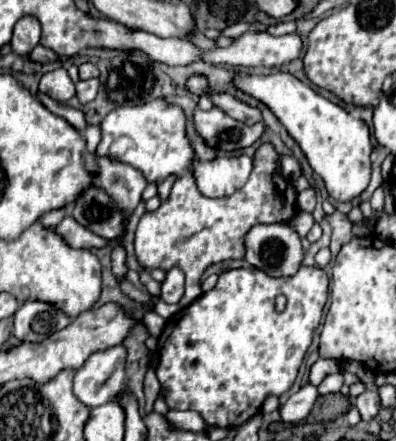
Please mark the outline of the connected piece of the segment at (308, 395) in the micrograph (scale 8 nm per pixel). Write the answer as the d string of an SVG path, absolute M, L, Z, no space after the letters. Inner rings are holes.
M312 384L302 386L284 404L280 404L280 416L282 416L282 420L290 422L290 424L302 422L310 414L316 398L318 398L318 388L316 386L312 386Z

